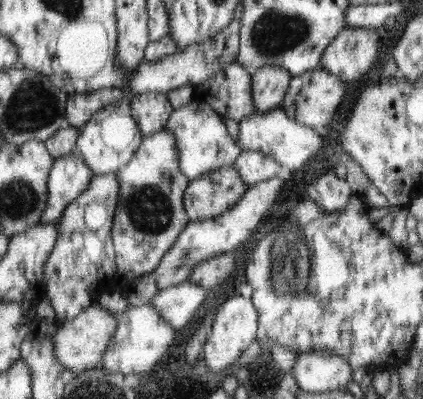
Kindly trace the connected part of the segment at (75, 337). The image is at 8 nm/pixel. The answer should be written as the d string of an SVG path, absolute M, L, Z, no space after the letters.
M93 302L73 319L59 323L54 335L54 350L57 359L65 369L81 374L85 370L92 370L102 361L103 354L108 348L112 335L118 328L117 314L106 310L105 307Z

